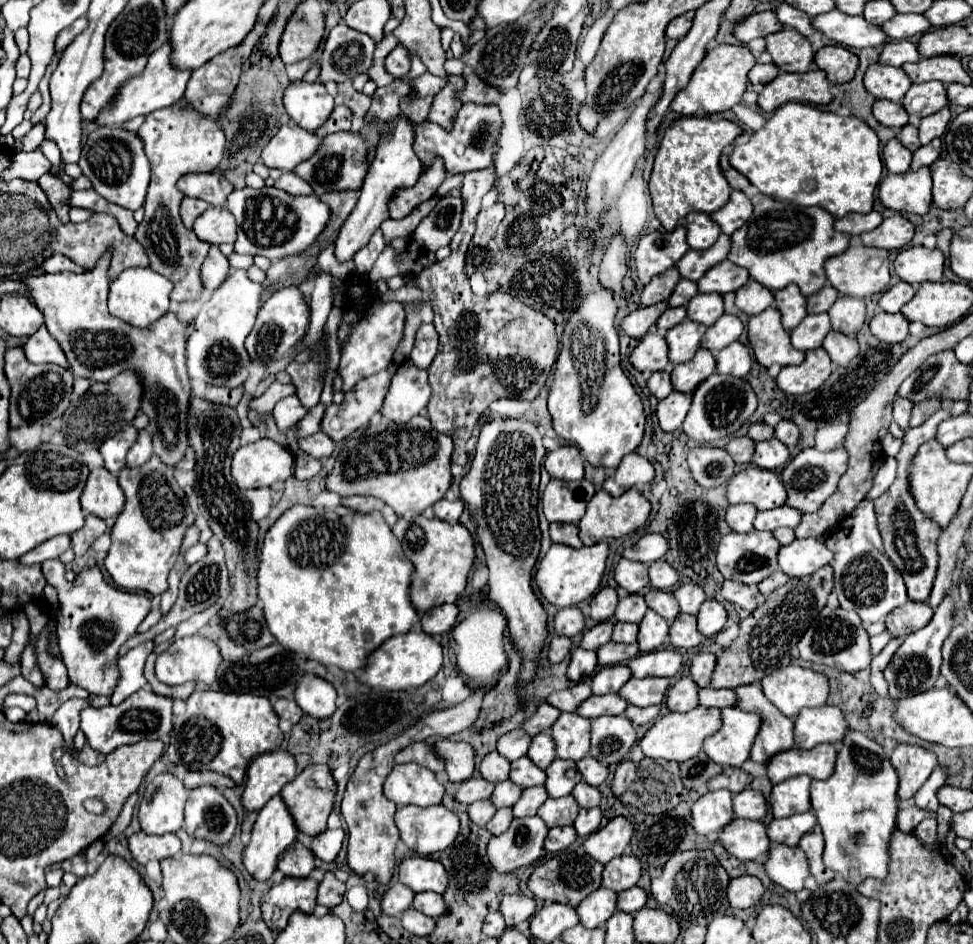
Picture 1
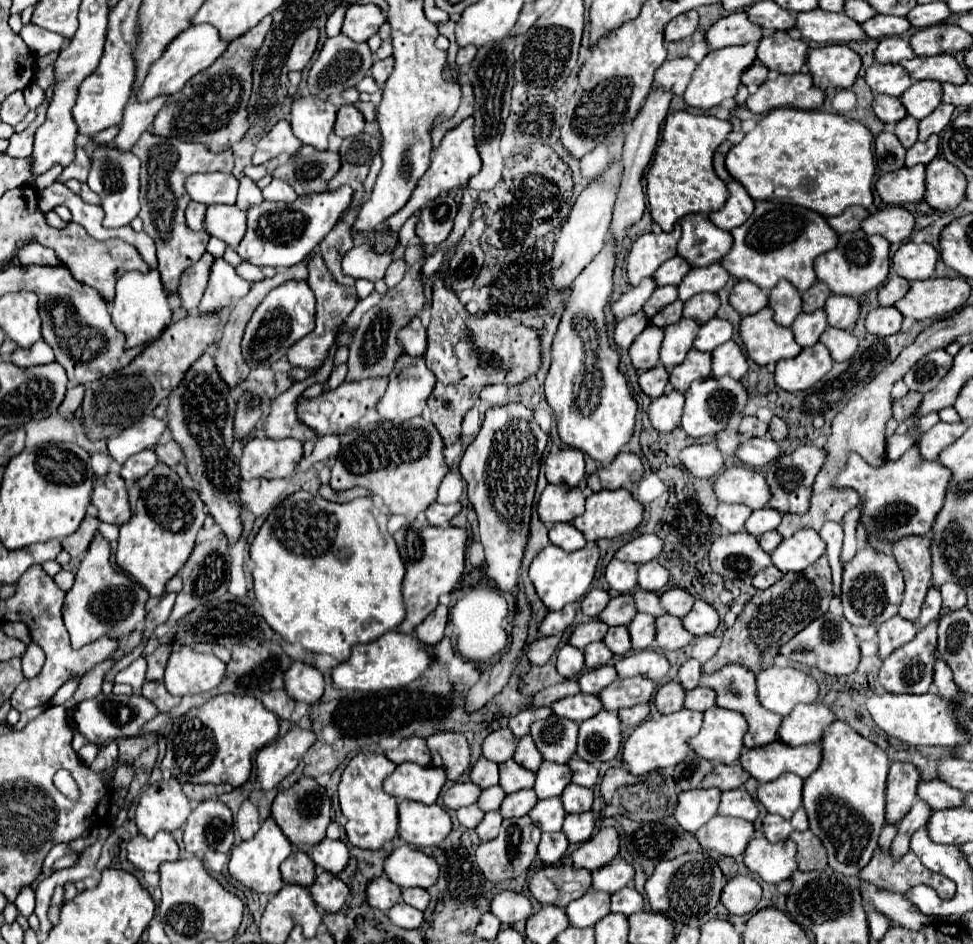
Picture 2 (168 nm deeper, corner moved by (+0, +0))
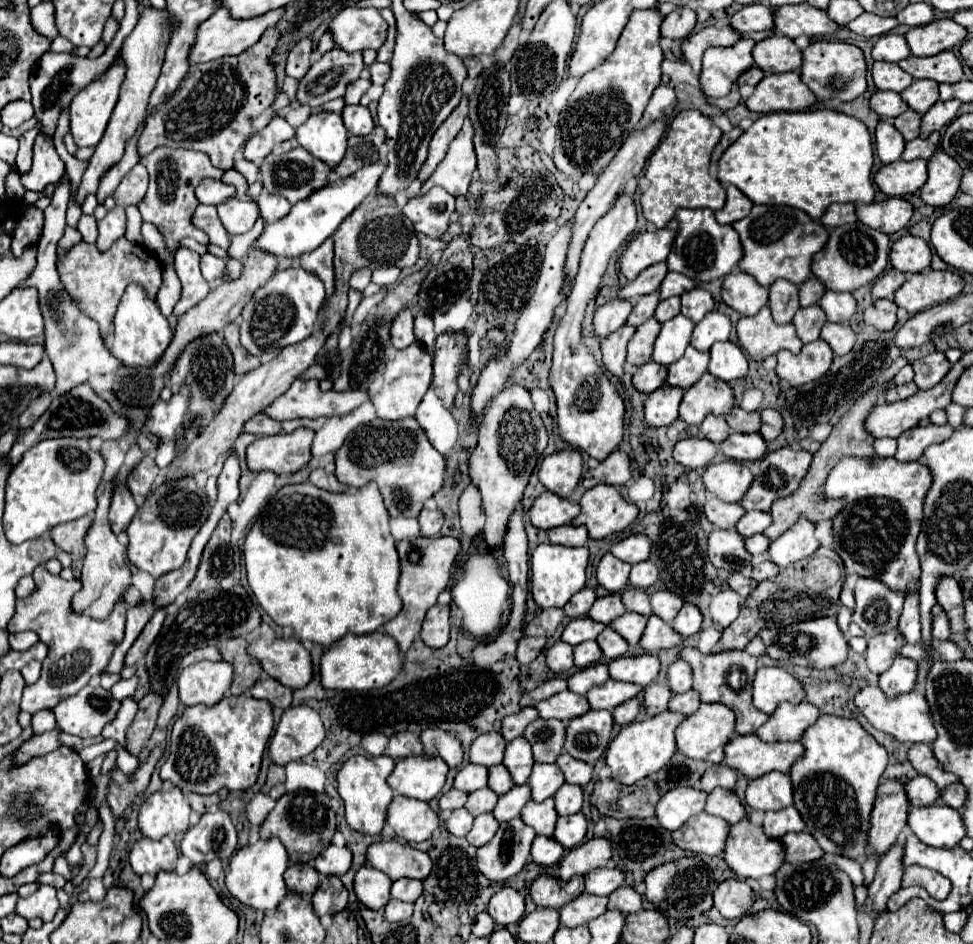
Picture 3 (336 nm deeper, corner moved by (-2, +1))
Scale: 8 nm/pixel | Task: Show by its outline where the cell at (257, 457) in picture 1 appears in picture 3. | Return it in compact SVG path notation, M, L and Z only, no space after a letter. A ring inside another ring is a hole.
M297 428L291 434L261 436L247 448L247 466L253 472L297 472L311 460L313 436L315 432L309 428Z

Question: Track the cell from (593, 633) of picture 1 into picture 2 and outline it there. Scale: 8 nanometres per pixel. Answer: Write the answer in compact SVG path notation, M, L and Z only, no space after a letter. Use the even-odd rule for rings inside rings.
M593 619L589 623L583 623L583 625L577 625L571 633L571 639L569 639L569 645L577 647L577 649L585 649L589 643L595 643L595 641L603 641L605 633L607 633L607 625L599 619Z

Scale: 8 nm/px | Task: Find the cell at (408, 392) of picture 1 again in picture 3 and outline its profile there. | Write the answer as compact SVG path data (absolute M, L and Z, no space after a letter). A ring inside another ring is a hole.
M417 342L399 350L393 360L387 362L383 374L383 386L371 396L377 416L383 420L401 420L415 416L415 410L431 384L431 354L425 352Z

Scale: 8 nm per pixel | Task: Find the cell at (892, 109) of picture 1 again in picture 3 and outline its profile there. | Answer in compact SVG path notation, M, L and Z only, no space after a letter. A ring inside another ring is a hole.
M877 90L871 96L871 108L881 116L881 118L895 118L899 114L903 114L905 110L909 110L909 106L903 102L903 98L897 92L881 92Z

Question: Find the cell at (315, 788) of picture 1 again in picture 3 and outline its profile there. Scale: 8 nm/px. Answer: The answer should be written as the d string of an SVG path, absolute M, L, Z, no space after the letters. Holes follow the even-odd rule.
M301 790L293 794L283 794L277 800L275 808L261 824L259 836L261 840L271 840L277 836L287 848L287 856L291 864L309 864L331 844L335 830L337 830L337 820L335 820L335 812L329 808L329 796Z

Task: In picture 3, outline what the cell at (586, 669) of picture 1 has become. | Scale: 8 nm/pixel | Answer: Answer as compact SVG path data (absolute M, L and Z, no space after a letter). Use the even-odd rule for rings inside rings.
M559 640L545 652L545 660L555 674L565 674L573 670L573 648L567 642Z

